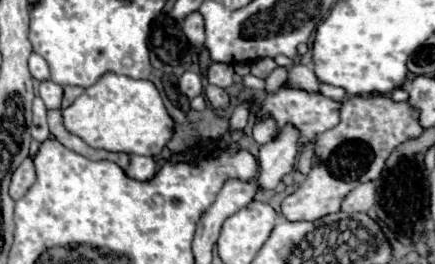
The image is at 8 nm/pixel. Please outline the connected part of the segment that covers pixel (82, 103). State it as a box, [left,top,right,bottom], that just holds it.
[63,73,175,157]

